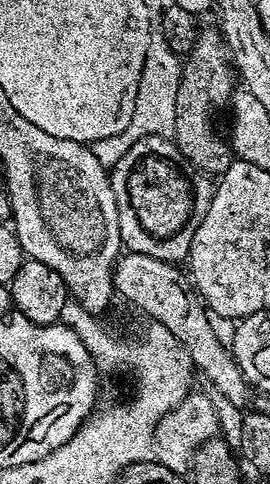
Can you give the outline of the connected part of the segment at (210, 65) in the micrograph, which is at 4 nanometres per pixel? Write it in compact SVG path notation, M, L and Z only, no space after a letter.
M215 26L208 27L199 32L196 36L196 44L192 50L187 52L186 58L183 60L180 69L180 84L178 85L178 101L176 102L176 120L171 129L174 136L174 142L179 151L189 159L195 167L207 173L212 177L219 177L232 163L234 152L231 142L227 138L220 136L218 128L212 124L212 114L216 111L216 106L220 102L229 98L230 92L233 90L232 75L234 79L234 67L230 62L230 51L225 44L225 37L217 30Z

